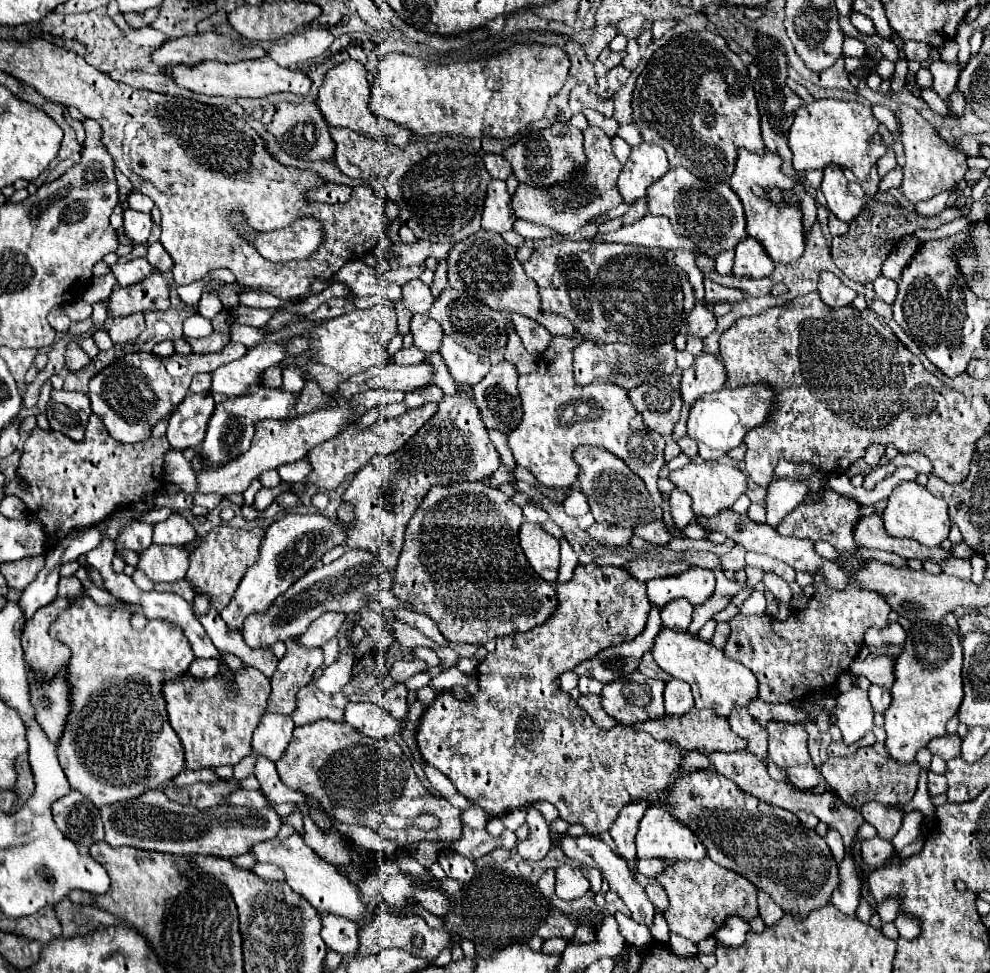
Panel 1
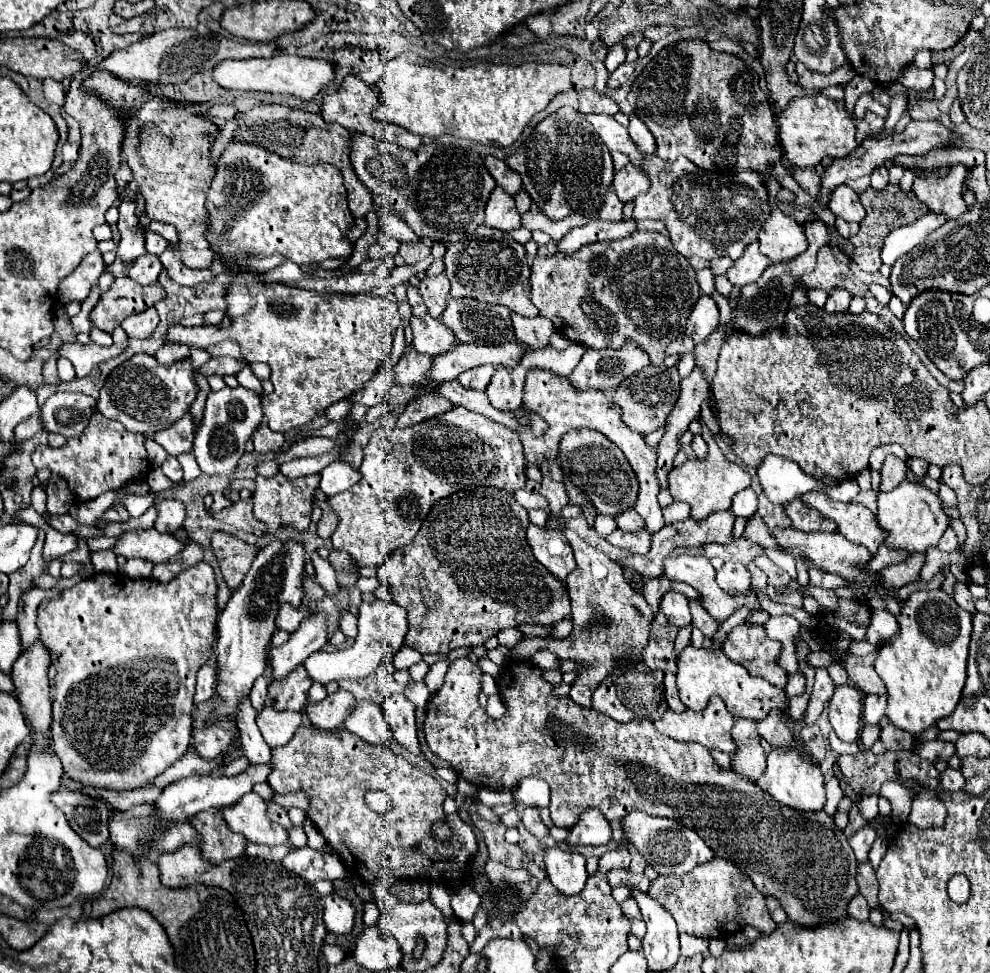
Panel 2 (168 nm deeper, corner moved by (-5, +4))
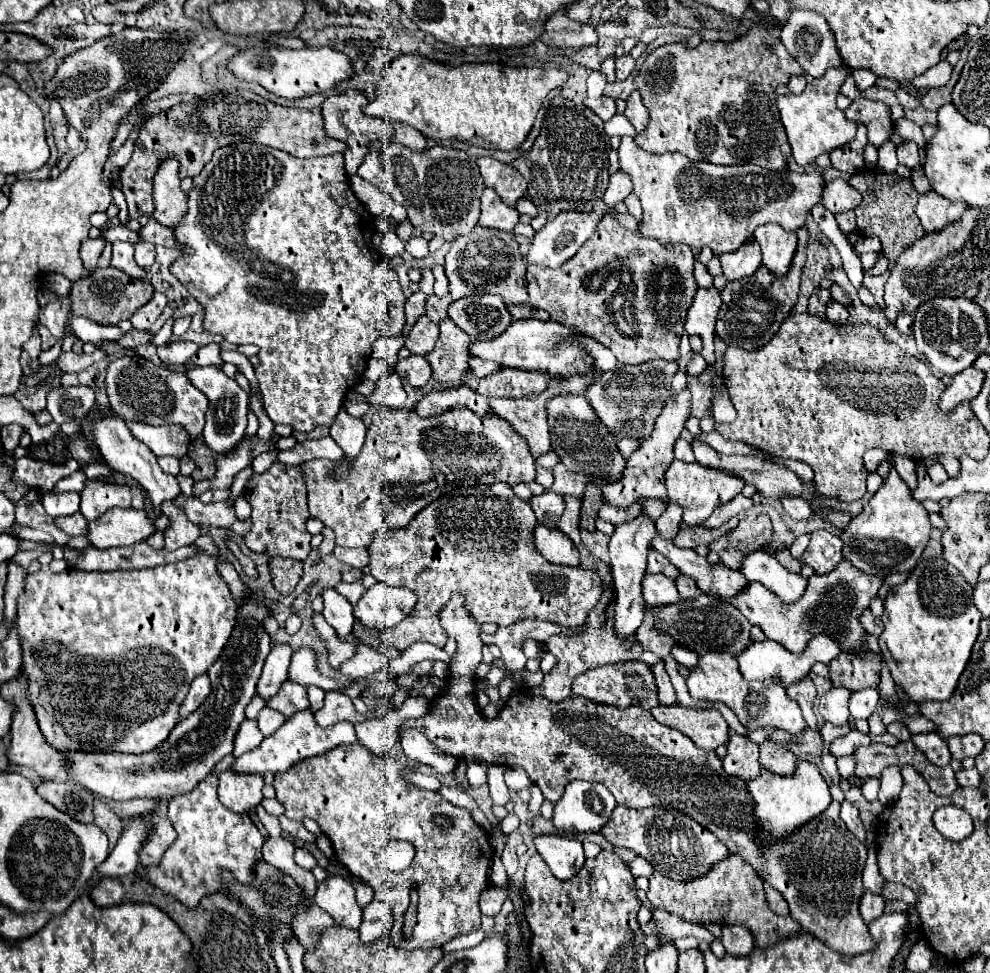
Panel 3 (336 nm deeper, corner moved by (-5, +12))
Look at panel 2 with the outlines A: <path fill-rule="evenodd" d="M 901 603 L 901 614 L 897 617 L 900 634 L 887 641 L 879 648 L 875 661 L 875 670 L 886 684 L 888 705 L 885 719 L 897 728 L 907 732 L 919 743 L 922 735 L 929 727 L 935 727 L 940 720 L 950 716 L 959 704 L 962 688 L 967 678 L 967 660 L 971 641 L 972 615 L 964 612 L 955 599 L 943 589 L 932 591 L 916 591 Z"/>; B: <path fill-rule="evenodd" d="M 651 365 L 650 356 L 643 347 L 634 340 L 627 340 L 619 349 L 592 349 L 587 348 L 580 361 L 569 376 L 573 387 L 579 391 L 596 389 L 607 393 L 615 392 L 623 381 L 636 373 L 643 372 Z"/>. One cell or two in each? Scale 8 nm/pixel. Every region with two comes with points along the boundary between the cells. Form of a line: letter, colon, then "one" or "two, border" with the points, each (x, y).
A: one
B: one

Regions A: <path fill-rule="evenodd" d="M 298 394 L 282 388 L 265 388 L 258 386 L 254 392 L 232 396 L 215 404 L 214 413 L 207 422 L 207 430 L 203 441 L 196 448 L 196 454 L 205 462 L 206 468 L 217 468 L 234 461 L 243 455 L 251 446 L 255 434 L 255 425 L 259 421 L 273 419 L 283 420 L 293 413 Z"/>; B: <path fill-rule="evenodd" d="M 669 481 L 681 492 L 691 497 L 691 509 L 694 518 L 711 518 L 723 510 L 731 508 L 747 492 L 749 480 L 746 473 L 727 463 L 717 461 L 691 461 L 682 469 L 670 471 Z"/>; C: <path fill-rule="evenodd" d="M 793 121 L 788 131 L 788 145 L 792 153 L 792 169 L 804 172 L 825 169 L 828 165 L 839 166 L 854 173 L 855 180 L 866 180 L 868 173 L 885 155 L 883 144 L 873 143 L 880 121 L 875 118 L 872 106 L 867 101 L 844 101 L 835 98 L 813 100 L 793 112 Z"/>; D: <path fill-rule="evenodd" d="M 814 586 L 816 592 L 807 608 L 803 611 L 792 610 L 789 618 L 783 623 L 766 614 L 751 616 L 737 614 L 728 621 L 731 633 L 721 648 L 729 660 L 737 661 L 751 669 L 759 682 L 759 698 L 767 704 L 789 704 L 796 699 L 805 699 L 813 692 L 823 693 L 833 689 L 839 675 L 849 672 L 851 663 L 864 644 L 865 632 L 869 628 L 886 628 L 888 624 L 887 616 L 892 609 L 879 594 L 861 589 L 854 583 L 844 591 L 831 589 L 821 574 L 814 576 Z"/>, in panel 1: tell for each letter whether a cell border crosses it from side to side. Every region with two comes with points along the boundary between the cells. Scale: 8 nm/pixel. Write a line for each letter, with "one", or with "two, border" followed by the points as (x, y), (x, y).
A: one
B: one
C: one
D: one

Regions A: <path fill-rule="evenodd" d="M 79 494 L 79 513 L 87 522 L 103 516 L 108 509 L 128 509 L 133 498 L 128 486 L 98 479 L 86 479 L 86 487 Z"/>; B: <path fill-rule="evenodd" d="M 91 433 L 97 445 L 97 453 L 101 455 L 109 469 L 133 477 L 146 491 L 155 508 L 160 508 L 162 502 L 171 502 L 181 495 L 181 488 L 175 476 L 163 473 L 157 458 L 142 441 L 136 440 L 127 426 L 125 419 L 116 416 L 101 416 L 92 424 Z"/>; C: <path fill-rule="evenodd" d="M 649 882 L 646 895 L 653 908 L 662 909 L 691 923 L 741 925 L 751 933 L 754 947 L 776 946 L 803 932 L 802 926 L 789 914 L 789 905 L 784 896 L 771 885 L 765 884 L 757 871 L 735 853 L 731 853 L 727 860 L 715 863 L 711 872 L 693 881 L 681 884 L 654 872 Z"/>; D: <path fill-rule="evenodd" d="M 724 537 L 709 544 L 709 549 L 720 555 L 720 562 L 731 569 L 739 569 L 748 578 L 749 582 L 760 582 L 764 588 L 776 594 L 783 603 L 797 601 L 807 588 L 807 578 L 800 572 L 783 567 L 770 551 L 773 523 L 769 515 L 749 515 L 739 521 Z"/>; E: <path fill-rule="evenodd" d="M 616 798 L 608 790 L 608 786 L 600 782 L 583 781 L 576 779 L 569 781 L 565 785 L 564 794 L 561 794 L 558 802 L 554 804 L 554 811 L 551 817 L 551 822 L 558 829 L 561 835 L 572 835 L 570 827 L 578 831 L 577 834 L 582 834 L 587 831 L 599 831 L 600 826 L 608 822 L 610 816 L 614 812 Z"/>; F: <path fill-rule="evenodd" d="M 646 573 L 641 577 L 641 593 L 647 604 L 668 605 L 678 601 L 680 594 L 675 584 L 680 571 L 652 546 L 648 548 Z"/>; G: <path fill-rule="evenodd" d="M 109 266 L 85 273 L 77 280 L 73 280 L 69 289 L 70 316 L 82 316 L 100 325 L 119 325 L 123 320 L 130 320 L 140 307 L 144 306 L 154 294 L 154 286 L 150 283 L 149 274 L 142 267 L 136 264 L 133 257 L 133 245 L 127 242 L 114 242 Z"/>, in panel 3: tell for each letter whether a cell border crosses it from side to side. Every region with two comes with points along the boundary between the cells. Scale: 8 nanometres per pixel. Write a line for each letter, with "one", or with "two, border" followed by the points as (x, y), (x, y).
A: one
B: one
C: two, border (764, 883), (762, 885), (767, 904), (777, 914), (788, 915)
D: two, border (769, 549), (758, 549), (750, 552), (743, 559), (741, 569)
E: one
F: two, border (647, 572), (660, 572), (674, 580)
G: two, border (109, 266), (114, 266), (133, 278), (147, 281)

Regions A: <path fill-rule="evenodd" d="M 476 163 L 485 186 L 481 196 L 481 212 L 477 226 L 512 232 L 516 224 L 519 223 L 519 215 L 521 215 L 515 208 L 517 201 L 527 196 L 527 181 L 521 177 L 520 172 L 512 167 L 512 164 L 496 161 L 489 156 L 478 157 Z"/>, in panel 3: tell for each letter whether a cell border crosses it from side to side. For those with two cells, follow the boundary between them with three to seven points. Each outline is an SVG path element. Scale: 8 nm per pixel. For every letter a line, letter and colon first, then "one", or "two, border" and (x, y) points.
A: two, border (485, 188), (489, 187), (506, 204), (514, 207)

